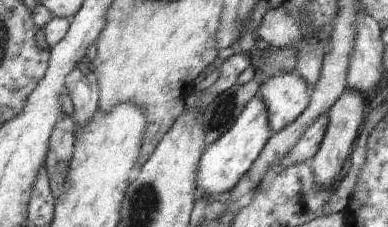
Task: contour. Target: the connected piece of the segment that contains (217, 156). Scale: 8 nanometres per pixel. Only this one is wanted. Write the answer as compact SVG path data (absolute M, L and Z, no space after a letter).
M256 94L252 97L235 120L232 128L216 142L207 145L201 154L197 168L198 199L213 200L212 196L232 190L240 177L250 170L254 161L260 156L265 144L269 141L269 112L263 98Z

